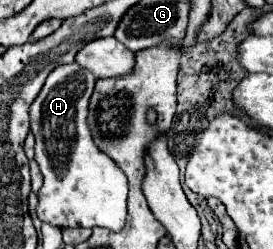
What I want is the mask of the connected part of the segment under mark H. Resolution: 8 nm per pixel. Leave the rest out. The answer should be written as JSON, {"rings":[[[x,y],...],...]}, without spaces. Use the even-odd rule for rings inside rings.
{"rings":[[[80,65],[56,67],[30,107],[32,133],[36,137],[36,161],[44,185],[38,191],[38,217],[58,227],[106,227],[120,231],[126,223],[128,179],[118,165],[92,141],[86,125],[88,101],[96,77]]]}

